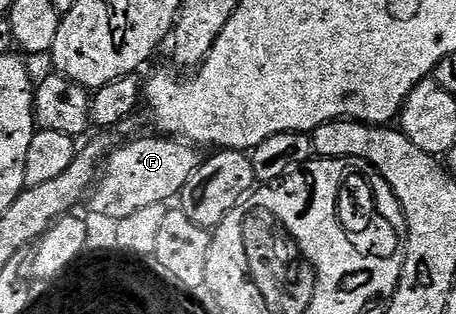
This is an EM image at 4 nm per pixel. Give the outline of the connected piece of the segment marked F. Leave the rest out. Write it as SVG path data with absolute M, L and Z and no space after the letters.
M177 136L157 137L138 138L119 150L111 149L105 155L100 177L88 195L92 213L115 224L142 208L166 204L170 202L169 198L177 199L181 195L184 184L188 184L188 176L200 168L203 151Z

